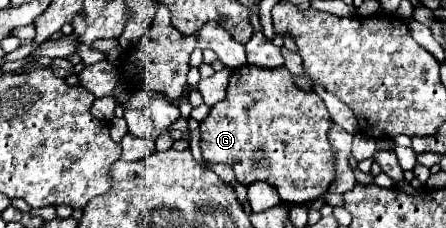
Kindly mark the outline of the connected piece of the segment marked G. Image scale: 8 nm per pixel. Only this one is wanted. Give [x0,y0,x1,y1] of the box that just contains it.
[201,65,335,205]

